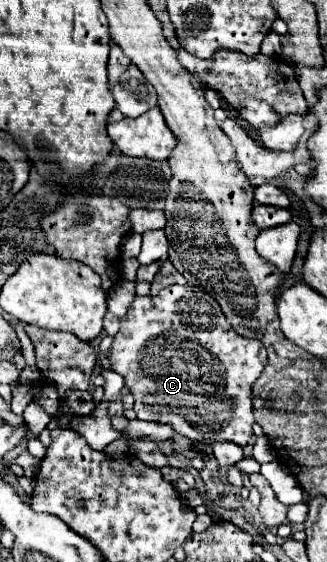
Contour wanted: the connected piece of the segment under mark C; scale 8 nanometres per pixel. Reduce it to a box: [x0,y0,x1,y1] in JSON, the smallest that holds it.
[109,285,267,447]

